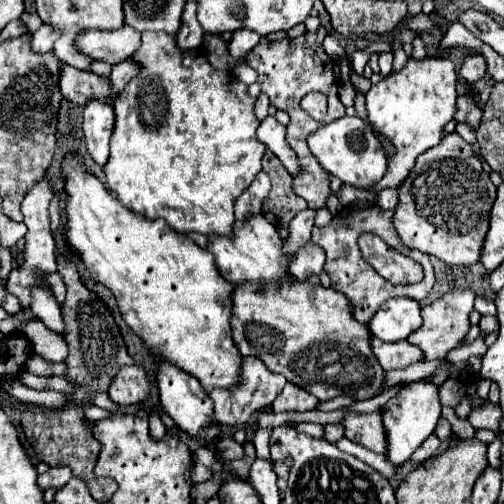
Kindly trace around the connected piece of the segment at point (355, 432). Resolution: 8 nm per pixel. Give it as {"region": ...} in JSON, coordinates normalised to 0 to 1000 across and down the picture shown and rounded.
{"region":[[[752,815],[712,819],[712,823],[685,819],[681,847],[685,847],[685,867],[696,871],[700,879],[712,879],[756,903],[768,895],[768,871]]]}

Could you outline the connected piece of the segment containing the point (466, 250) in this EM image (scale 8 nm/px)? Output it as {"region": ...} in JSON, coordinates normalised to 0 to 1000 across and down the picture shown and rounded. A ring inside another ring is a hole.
{"region":[[[895,264],[883,268],[863,296],[847,296],[847,304],[831,308],[812,351],[792,371],[780,446],[812,494],[863,506],[887,526],[927,530],[950,518],[978,399],[982,367],[938,308],[935,288],[907,264]]]}

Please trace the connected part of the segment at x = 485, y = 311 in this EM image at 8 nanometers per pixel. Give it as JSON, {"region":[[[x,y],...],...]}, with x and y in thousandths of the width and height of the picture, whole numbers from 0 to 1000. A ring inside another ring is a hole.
{"region":[[[946,589],[940,597],[940,615],[948,617],[956,625],[982,625],[984,607],[978,597],[972,597],[960,589]]]}

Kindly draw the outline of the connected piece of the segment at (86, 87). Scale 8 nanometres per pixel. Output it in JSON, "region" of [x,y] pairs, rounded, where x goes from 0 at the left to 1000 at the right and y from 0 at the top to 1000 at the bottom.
{"region":[[[129,125],[117,129],[117,145],[117,177],[141,204],[169,208],[181,196],[196,196],[208,204],[212,188],[220,185],[220,165],[212,153],[196,153],[181,141],[161,141]]]}

